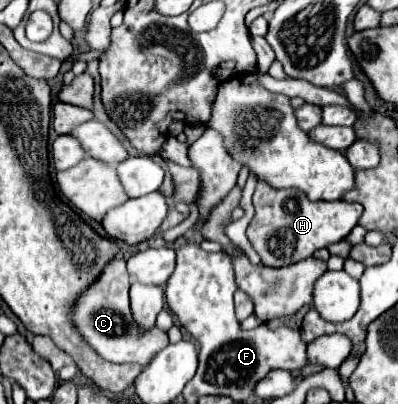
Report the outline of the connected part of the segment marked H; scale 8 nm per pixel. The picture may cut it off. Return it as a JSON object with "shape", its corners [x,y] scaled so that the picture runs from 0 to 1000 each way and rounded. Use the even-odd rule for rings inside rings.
{"shape":[[[648,448],[638,473],[643,532],[623,557],[618,587],[658,651],[673,661],[724,661],[774,641],[794,616],[859,597],[910,532],[905,502],[874,498],[779,498],[749,468],[693,468],[668,448]]]}

